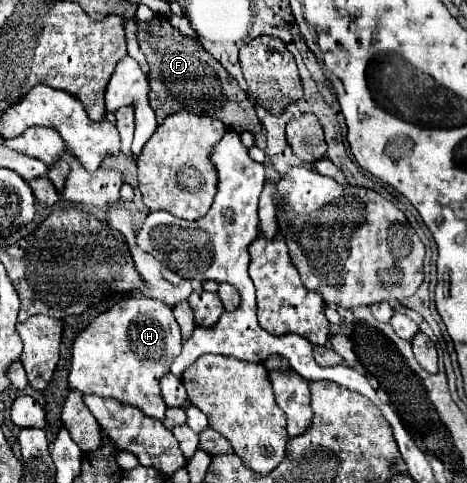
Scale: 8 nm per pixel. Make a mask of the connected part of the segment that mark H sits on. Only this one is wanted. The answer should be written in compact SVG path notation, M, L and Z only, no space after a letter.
M131 294L99 314L77 336L73 344L69 386L83 394L115 398L143 410L149 418L163 420L167 406L161 398L159 382L169 374L171 362L179 354L181 332L171 306L143 294Z

